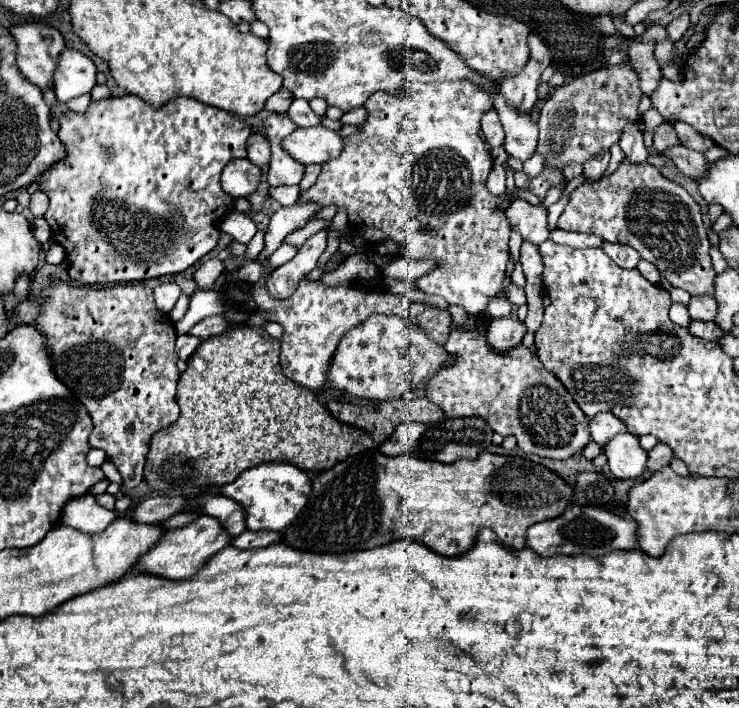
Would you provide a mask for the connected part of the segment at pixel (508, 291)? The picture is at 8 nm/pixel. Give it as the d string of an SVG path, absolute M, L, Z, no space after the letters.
M508 282L508 286L504 288L504 292L502 292L514 306L520 306L520 304L524 304L526 302L526 296L524 296L524 290L522 288L518 288L514 282Z

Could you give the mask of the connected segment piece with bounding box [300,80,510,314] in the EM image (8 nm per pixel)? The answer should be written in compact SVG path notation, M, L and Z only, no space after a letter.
M458 80L458 82L432 82L432 84L422 84L422 82L404 82L404 88L398 94L388 94L388 92L376 92L372 94L372 98L368 98L368 102L364 104L368 110L368 120L362 126L360 134L348 136L344 138L344 150L338 158L328 160L322 164L322 172L316 180L316 184L300 194L300 202L320 202L322 206L328 204L336 204L338 208L346 208L348 210L348 226L356 232L362 234L362 238L366 242L382 242L382 240L394 240L394 242L402 242L404 244L404 256L410 258L424 258L424 256L434 256L438 260L438 268L430 274L426 274L424 278L418 280L418 286L422 292L426 294L436 294L442 296L448 304L458 304L462 306L466 312L472 314L484 314L490 298L500 296L502 288L504 288L504 278L506 278L506 262L508 262L508 238L510 238L510 224L506 220L506 212L496 212L496 204L502 198L496 198L488 192L486 188L486 178L492 170L492 156L484 144L484 140L480 138L480 118L484 112L492 110L492 98L488 94L484 94L478 86L474 86L472 82L466 80Z

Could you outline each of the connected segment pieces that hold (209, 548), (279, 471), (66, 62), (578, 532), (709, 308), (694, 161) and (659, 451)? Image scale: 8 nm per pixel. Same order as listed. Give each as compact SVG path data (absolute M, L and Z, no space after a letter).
M200 516L180 530L166 532L160 544L152 546L148 554L142 554L136 560L134 570L140 570L152 576L162 576L168 580L184 580L184 578L190 578L212 554L216 554L226 546L230 546L230 536L222 530L220 522L216 522L216 518L210 518L210 516Z
M260 464L242 472L234 482L220 486L220 494L236 500L246 512L248 530L280 532L296 520L310 494L310 478L292 464Z
M64 50L54 74L52 90L58 102L68 102L76 96L88 94L96 84L96 66L94 62L78 50Z
M574 506L560 514L558 518L538 522L526 532L526 546L534 550L542 558L550 558L556 554L562 556L604 556L612 550L634 550L636 548L636 522L620 518L604 508L592 506Z
M712 294L708 296L692 296L690 298L690 304L688 304L688 312L690 312L690 318L694 320L712 320L716 316L716 300Z
M674 146L674 148L668 148L666 150L668 156L672 156L672 162L676 164L676 168L694 178L694 180L700 180L704 178L704 170L708 170L708 160L702 152L694 152L694 150L688 150L686 146Z
M658 442L650 452L648 452L648 474L664 468L670 464L672 458L672 450L668 446L664 446L662 442Z

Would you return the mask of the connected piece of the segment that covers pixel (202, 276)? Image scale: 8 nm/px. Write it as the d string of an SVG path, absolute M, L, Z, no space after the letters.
M212 258L212 260L206 260L196 272L194 272L194 282L198 288L202 290L212 290L214 288L214 282L222 276L222 262L218 258Z

